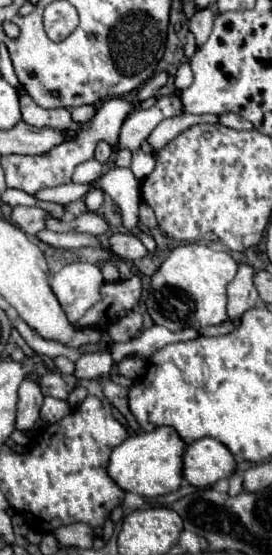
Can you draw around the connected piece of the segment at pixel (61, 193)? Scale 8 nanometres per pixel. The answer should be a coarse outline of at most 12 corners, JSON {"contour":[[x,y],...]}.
{"contour":[[69,183],[55,189],[41,189],[39,201],[67,205],[81,199],[89,185]]}

